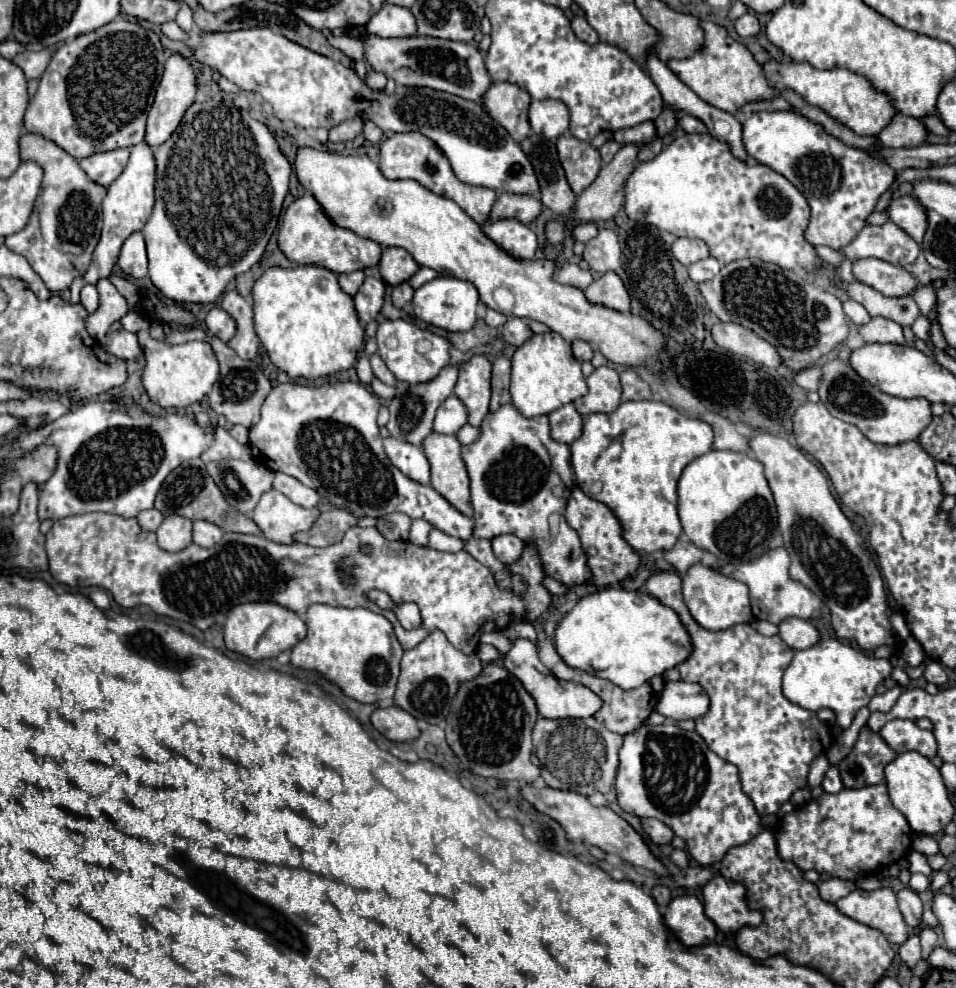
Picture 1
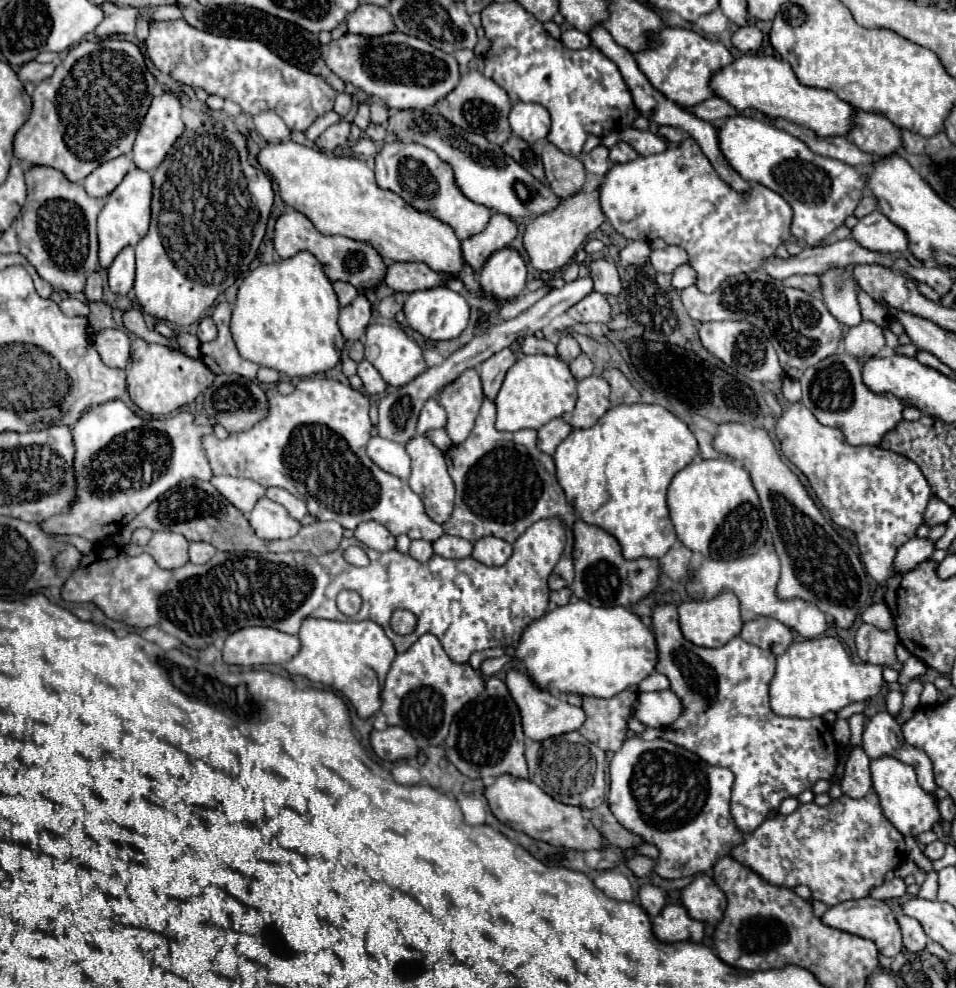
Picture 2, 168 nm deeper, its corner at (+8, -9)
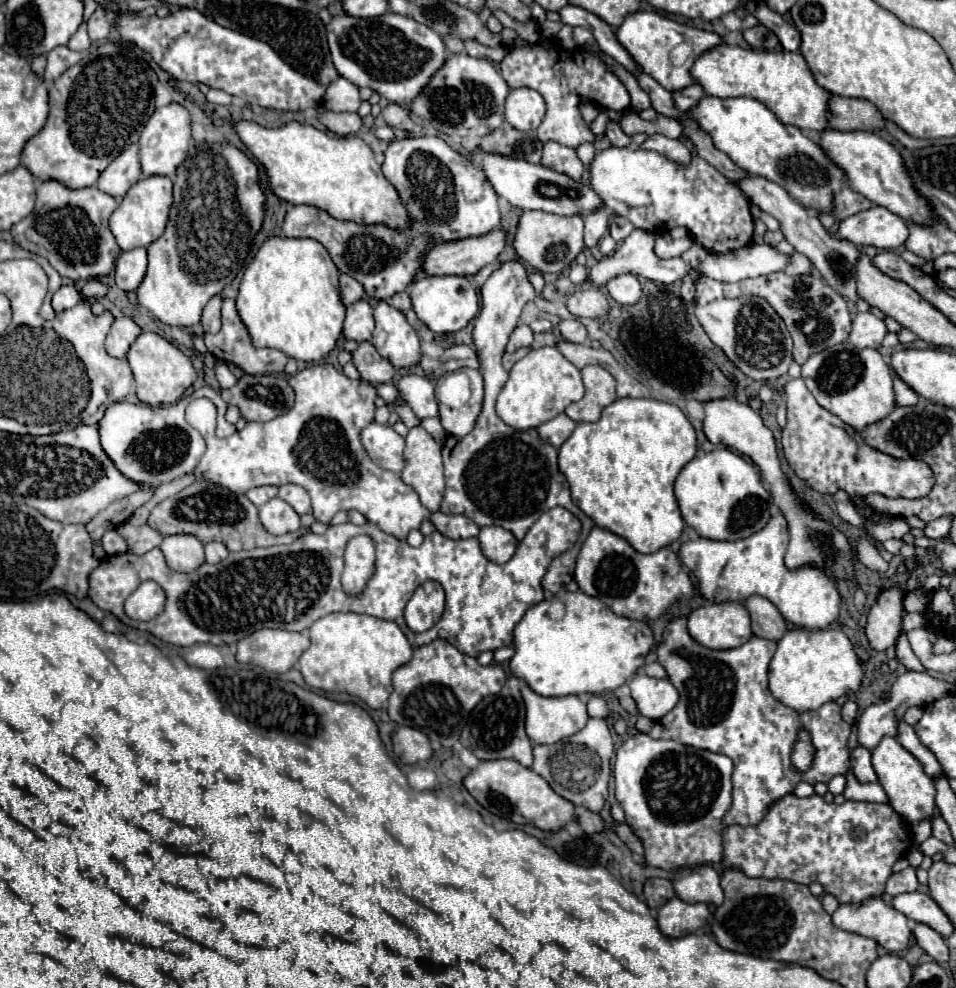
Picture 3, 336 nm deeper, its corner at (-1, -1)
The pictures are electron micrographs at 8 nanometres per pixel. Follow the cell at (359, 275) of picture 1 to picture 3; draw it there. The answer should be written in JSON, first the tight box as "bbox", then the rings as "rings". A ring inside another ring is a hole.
{"bbox":[340,274,364,306],"rings":[[[340,274],[340,288],[342,288],[342,302],[346,306],[354,304],[364,296],[364,286],[348,274]]]}

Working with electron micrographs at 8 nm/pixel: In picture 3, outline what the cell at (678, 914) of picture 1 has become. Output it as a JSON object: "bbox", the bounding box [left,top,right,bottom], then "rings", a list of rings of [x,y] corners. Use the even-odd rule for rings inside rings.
{"bbox":[658,898,710,938],"rings":[[[680,898],[668,900],[658,910],[658,926],[670,938],[680,938],[704,928],[710,920],[706,904],[688,904]]]}

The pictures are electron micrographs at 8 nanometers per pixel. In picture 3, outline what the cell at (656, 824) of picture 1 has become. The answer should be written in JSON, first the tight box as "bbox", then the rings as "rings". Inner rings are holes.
{"bbox":[578,808,606,834],"rings":[[[580,808],[578,810],[578,824],[584,828],[584,832],[592,834],[592,832],[602,832],[606,828],[606,822],[600,814],[596,812],[590,812],[586,808]]]}

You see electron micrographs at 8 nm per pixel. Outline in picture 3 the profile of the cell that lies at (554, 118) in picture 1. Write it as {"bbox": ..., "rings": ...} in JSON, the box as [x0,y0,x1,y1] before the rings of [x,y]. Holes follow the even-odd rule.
{"bbox":[506,88,546,132],"rings":[[[532,88],[510,90],[506,100],[506,122],[516,130],[534,132],[546,116],[546,102],[540,92]]]}

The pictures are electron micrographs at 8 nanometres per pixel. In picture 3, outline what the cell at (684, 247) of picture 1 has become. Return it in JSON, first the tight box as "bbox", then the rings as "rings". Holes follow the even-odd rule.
{"bbox":[654,234,690,258],"rings":[[[658,234],[654,252],[660,258],[676,258],[676,256],[682,256],[688,248],[690,248],[690,236],[674,240],[668,234]]]}

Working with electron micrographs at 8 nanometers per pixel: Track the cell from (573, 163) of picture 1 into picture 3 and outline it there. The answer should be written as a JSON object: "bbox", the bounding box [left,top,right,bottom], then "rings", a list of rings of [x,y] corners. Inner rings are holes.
{"bbox":[542,142,584,180],"rings":[[[546,142],[544,144],[544,152],[542,152],[542,166],[552,168],[556,172],[562,172],[566,176],[570,176],[572,180],[580,180],[584,166],[580,162],[580,158],[576,156],[574,148],[568,148],[564,144],[558,142]]]}

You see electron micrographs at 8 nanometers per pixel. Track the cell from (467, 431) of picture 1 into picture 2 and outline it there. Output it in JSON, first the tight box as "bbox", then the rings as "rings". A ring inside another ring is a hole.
{"bbox":[425,428,451,452],"rings":[[[439,428],[439,430],[431,430],[431,432],[425,432],[425,436],[441,450],[441,452],[447,452],[449,448],[451,448],[451,440],[449,440],[449,436],[447,436],[447,432],[443,430],[443,428]]]}

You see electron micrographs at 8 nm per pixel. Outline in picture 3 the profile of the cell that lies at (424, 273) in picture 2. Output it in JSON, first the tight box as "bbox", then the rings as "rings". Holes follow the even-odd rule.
{"bbox":[422,228,506,276],"rings":[[[496,228],[482,236],[462,238],[462,240],[454,240],[454,242],[442,242],[442,244],[432,246],[422,256],[422,270],[428,276],[474,276],[486,264],[496,262],[498,254],[504,250],[504,246],[506,246],[506,230],[502,230],[502,228]]]}

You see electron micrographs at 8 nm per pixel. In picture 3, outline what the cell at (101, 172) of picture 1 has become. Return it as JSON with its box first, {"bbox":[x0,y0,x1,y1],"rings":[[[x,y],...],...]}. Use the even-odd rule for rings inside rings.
{"bbox":[98,144,142,198],"rings":[[[132,144],[132,148],[126,148],[112,164],[100,174],[98,188],[114,198],[122,198],[128,188],[142,178],[140,160],[138,160],[138,146]]]}

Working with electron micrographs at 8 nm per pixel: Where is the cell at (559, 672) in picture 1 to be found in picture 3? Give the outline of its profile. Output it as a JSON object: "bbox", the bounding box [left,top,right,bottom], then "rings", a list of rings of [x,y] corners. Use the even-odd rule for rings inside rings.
{"bbox":[587,695,609,719],"rings":[[[591,695],[587,703],[587,712],[590,717],[607,719],[609,711],[606,699],[599,695]]]}

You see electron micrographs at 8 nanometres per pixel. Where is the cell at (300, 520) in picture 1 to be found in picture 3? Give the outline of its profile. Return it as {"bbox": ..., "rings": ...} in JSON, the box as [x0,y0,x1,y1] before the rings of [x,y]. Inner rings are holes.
{"bbox":[260,498,300,534],"rings":[[[272,498],[260,506],[260,522],[272,534],[286,534],[300,528],[298,512],[284,500]]]}

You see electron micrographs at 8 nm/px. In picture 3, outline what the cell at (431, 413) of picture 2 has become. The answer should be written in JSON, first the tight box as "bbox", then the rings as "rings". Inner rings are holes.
{"bbox":[398,374,438,418],"rings":[[[408,374],[398,382],[398,390],[418,418],[438,418],[438,402],[434,396],[434,384],[428,378]]]}

